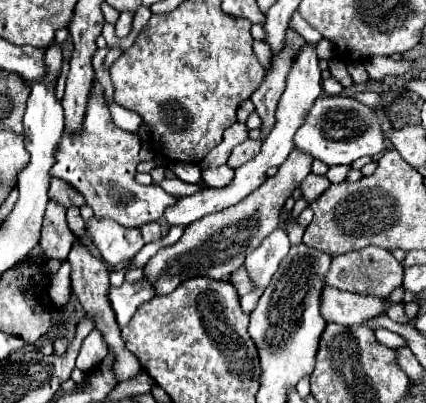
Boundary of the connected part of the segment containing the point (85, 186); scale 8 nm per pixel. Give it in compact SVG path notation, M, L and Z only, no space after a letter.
M94 79L88 93L82 129L70 135L64 131L62 141L54 153L56 163L50 169L50 177L58 177L78 189L78 193L82 193L86 199L86 205L92 207L96 219L112 219L124 227L142 227L146 223L158 221L162 217L162 209L172 205L176 197L166 195L162 187L144 187L136 183L139 151L140 137L136 133L122 131L112 123L102 85Z

